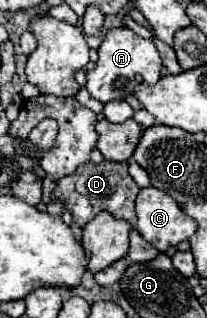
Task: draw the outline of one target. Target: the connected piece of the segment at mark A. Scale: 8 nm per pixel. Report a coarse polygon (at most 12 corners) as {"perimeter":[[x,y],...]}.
{"perimeter":[[111,28],[87,92],[125,100],[137,78],[155,84],[161,58],[153,40]]}

